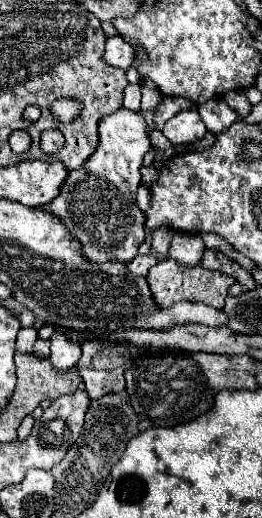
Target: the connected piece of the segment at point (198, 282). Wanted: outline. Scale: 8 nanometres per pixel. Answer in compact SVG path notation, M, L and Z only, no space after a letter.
M172 259L158 261L156 267L152 267L148 271L146 281L150 285L152 299L160 309L168 309L168 307L172 307L180 301L202 301L206 305L212 305L212 307L220 309L220 307L224 307L224 299L228 297L228 287L236 283L236 281L232 281L232 277L228 277L224 273L206 271L200 265L188 269L186 265L180 265L178 261L172 261Z

